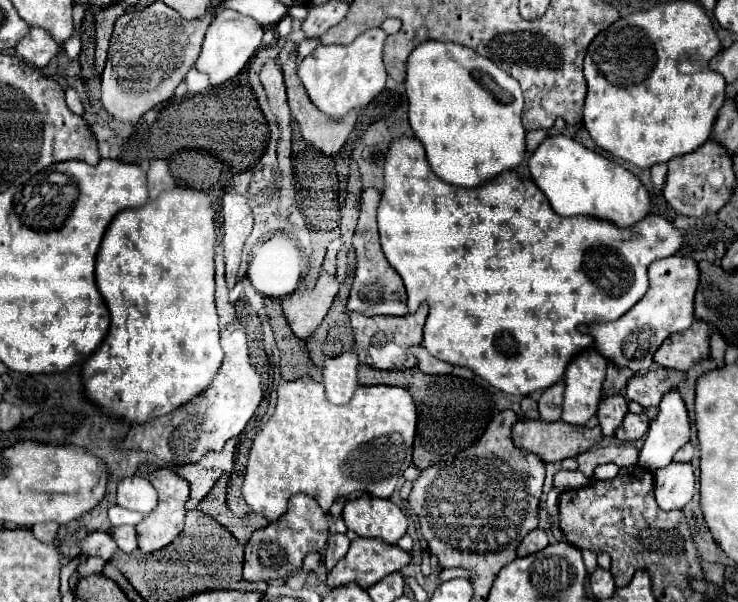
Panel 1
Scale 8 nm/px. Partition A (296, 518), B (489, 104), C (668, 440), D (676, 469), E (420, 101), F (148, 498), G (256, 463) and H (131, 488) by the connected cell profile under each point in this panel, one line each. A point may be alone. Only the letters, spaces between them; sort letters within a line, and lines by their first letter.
A
B E
C
D
F H
G

